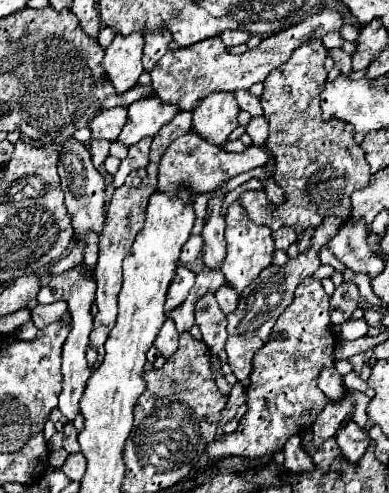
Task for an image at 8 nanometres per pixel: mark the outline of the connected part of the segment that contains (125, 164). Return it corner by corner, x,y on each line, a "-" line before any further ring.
148,136
148,138
142,138
138,144
134,144
134,146
128,148
128,156
122,160
120,170
114,176
114,188
122,186
125,183
126,176
132,170
146,168
146,164
148,164
148,152
150,152
150,142
152,142
152,138

